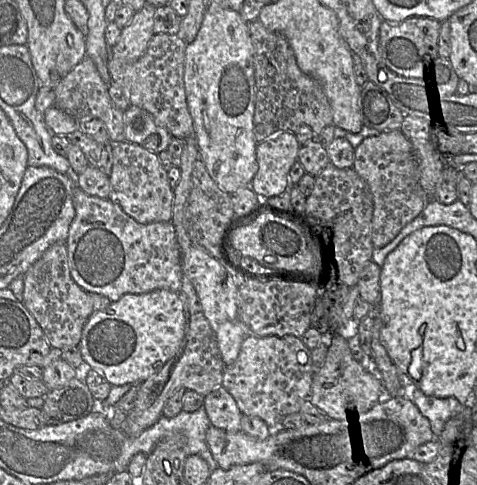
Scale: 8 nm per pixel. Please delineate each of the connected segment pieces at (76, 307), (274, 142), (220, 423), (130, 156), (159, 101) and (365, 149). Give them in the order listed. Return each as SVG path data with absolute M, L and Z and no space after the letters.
M56 242L50 246L23 276L22 303L55 349L79 345L83 327L89 317L111 303L105 296L85 291L72 279L65 242Z
M279 132L256 145L257 171L249 187L258 197L267 199L290 189L289 172L299 149L291 132Z
M221 386L204 396L203 407L212 426L231 433L240 431L241 415Z
M127 141L112 144L109 199L139 224L171 222L174 193L158 154Z
M154 34L144 55L136 62L120 61L110 51L107 64L111 81L129 88L131 105L146 110L158 126L165 128L173 138L179 140L194 136L183 79L186 46L186 42L178 35Z
M398 130L365 138L355 148L353 169L366 182L373 198L371 240L375 248L390 243L424 209L430 197L419 183L412 143Z

